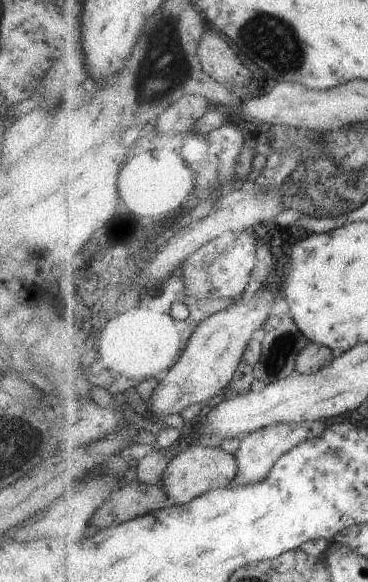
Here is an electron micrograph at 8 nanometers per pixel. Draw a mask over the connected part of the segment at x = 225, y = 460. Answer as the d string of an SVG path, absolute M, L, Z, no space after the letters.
M196 442L185 451L180 452L169 462L164 471L160 486L167 496L172 498L175 504L190 502L209 490L226 488L236 478L239 469L237 458L219 447L207 447L198 445Z

